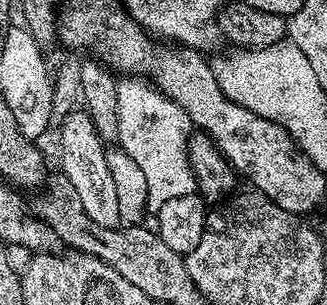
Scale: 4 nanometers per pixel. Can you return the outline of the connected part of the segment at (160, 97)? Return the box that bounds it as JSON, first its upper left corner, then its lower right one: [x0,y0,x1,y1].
[117,78,192,160]

